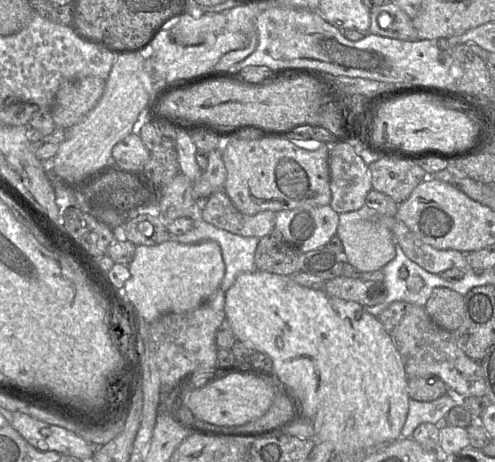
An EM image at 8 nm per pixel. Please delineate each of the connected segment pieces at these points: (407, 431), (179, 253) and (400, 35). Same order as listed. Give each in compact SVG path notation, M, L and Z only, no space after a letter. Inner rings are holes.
M448 392L431 402L410 399L407 418L401 431L401 438L411 438L415 429L422 423L441 425L444 423L447 413L458 404L460 404L460 399L452 392Z
M174 238L155 246L136 246L128 269L130 277L121 290L138 315L148 323L156 321L164 314L185 313L198 308L217 291L225 274L225 264L217 242L206 240L197 244L183 244Z
M386 1L370 10L368 33L405 41L422 40L417 36L412 19L395 2Z

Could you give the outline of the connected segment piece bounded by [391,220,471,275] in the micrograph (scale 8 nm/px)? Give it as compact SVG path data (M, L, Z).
M395 220L391 233L404 254L429 273L440 275L450 268L465 269L469 266L465 254L457 250L439 250L420 240L402 221Z

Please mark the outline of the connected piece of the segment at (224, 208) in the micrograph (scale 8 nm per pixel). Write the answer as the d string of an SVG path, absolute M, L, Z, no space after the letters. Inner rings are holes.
M215 191L201 211L204 221L230 233L262 238L275 228L275 212L261 211L255 215L241 213L225 191Z

